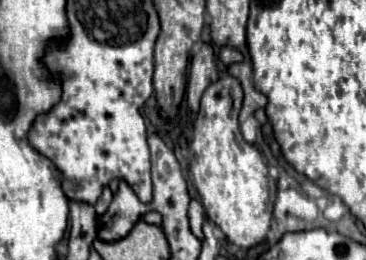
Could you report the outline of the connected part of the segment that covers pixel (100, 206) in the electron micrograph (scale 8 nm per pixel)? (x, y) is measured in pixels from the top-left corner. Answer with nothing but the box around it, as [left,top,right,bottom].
[94,186,113,216]

